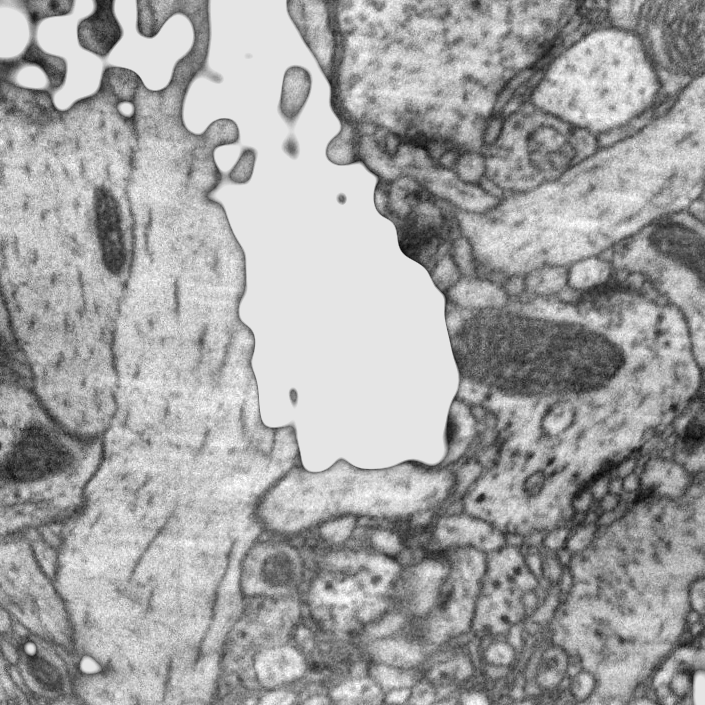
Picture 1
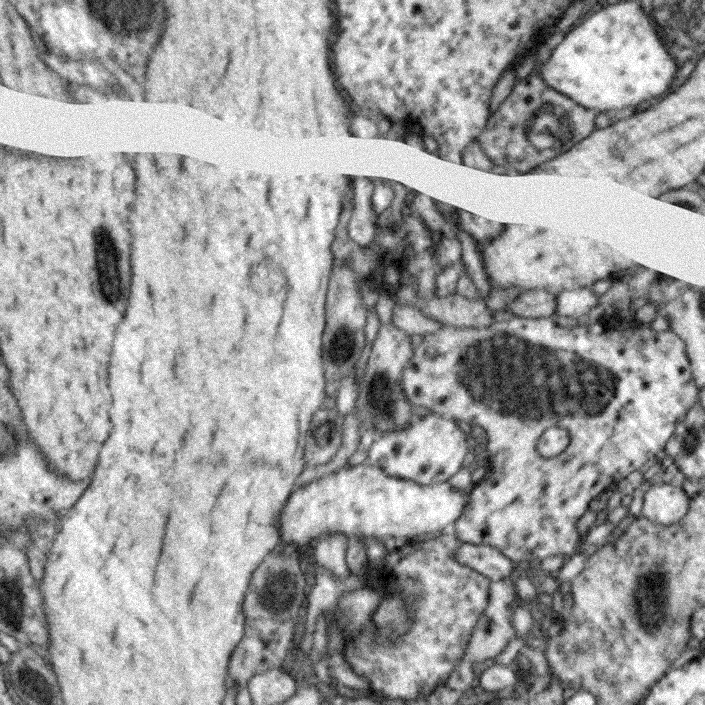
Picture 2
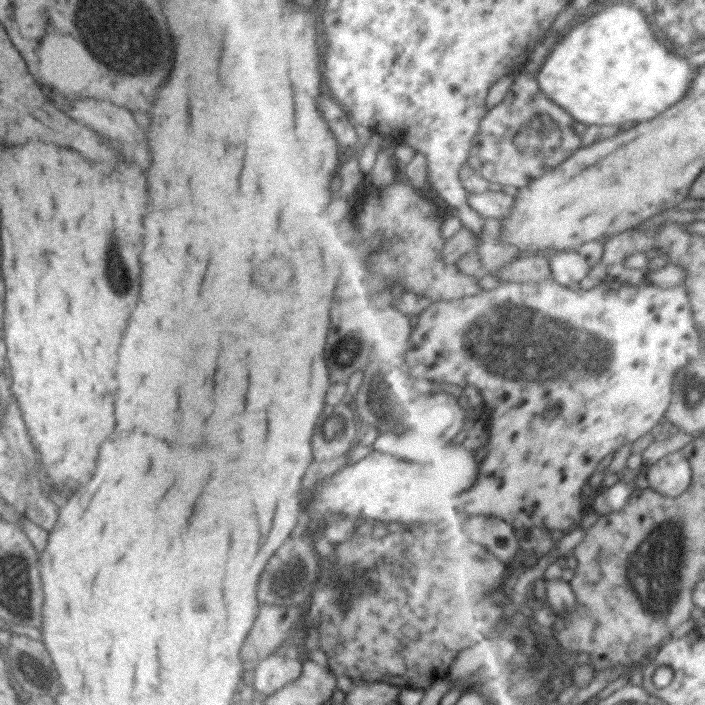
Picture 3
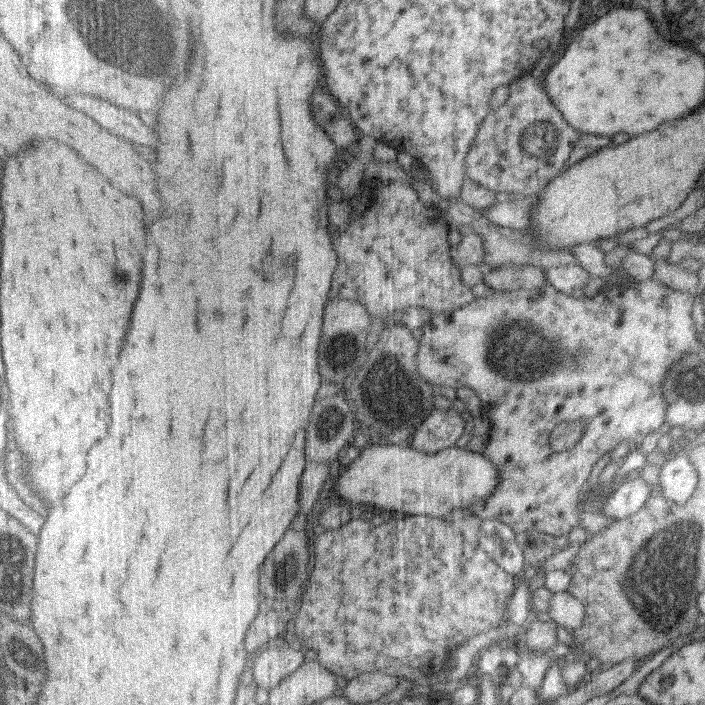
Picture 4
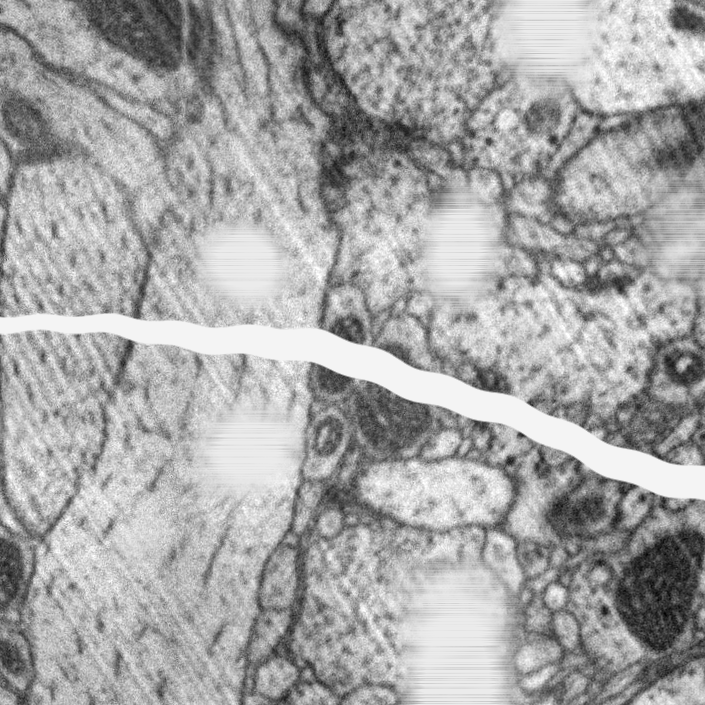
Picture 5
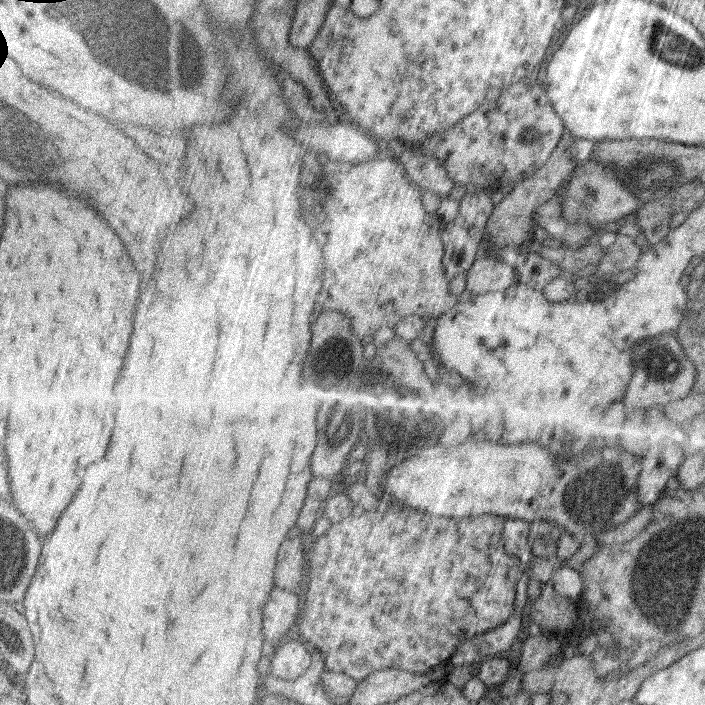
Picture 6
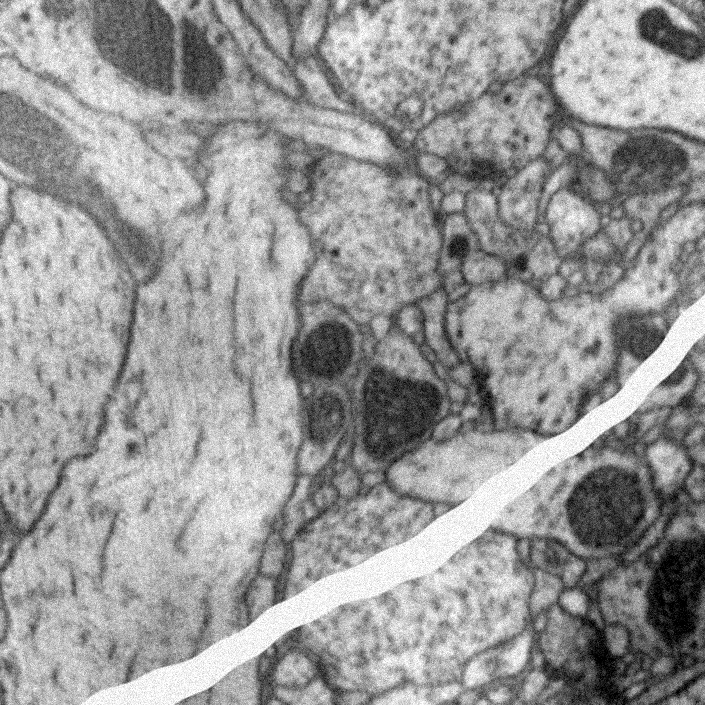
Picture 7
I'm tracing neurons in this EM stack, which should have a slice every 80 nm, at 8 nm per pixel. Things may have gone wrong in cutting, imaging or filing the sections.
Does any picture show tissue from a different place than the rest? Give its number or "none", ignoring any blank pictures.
none

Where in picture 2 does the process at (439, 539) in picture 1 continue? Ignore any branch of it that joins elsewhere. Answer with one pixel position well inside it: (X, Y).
(487, 560)

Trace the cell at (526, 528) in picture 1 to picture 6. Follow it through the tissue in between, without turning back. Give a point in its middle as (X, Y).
(533, 362)

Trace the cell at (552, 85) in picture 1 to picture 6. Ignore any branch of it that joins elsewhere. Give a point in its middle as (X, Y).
(631, 69)

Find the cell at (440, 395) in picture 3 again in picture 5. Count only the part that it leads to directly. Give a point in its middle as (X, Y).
(444, 444)

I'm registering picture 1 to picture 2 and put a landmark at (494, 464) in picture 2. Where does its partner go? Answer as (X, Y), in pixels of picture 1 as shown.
(498, 440)

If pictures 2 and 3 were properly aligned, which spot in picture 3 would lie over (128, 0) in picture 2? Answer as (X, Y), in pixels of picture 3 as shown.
(126, 33)

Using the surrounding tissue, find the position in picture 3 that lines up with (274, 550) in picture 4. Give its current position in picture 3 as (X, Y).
(277, 558)

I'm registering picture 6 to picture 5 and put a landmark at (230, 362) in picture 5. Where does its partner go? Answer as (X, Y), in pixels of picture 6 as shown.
(226, 350)

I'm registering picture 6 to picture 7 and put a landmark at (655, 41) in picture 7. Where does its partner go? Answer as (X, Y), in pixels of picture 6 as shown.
(657, 53)

